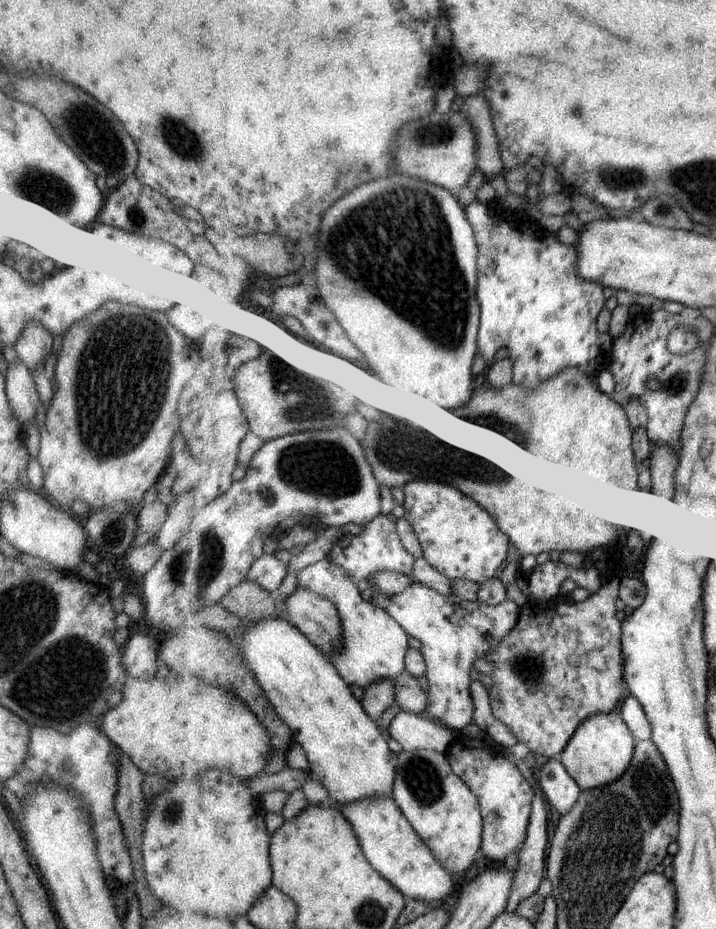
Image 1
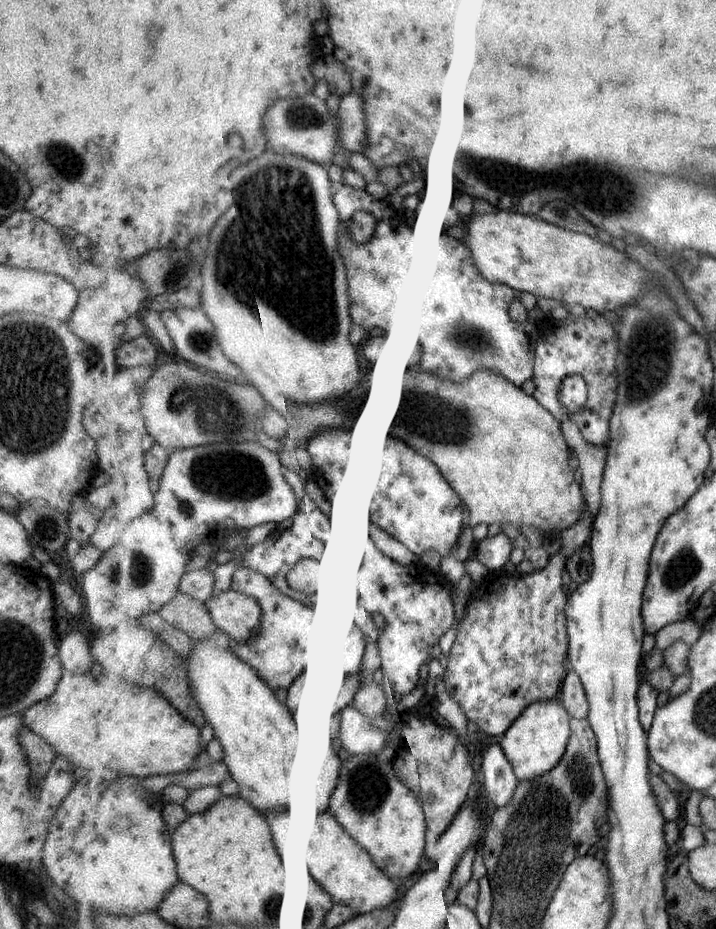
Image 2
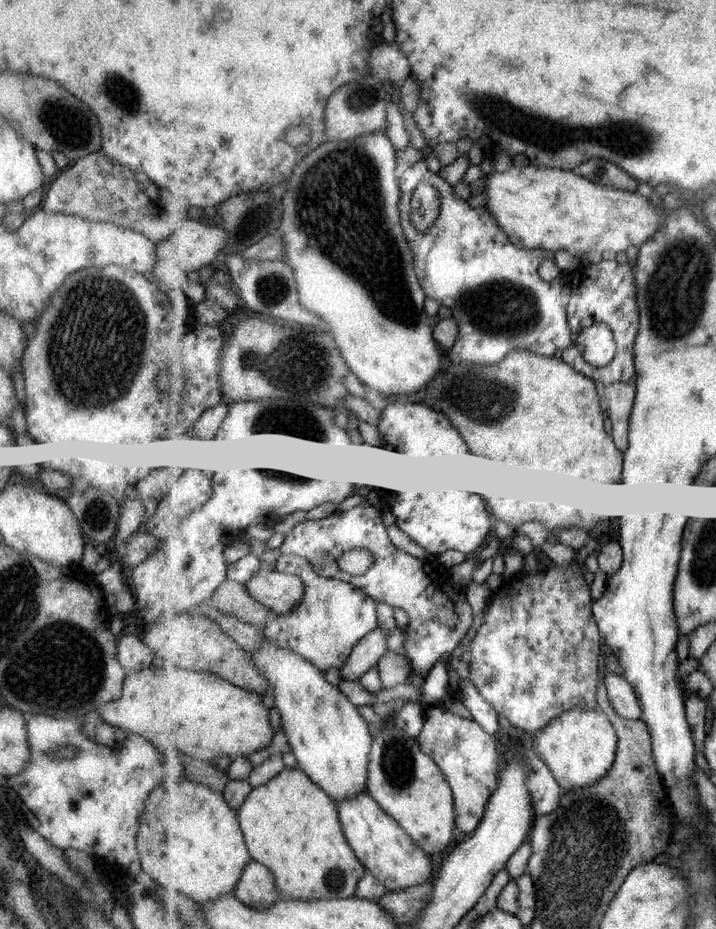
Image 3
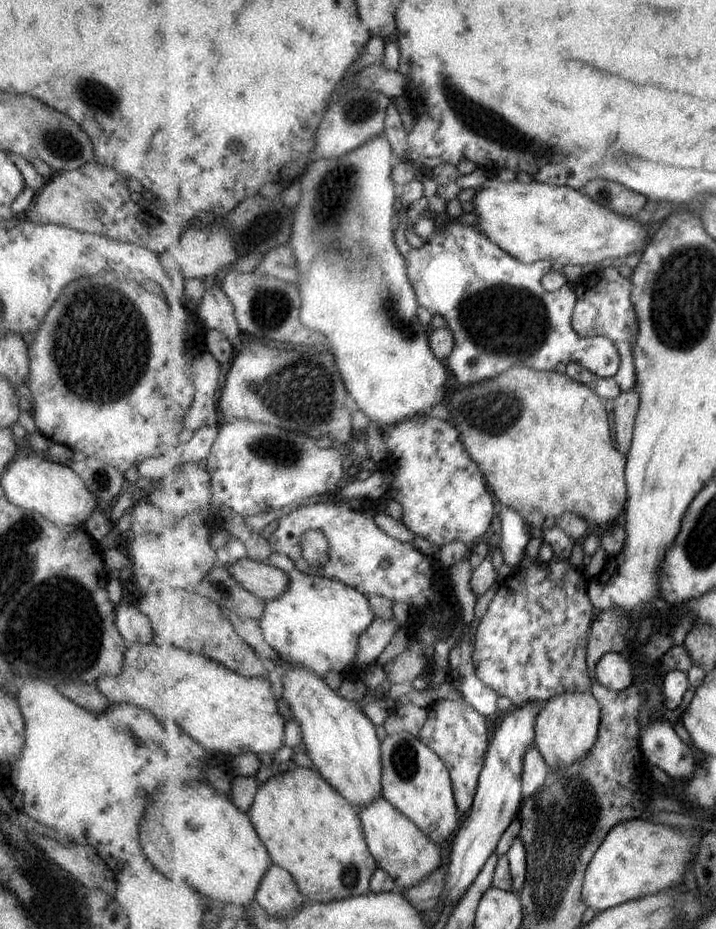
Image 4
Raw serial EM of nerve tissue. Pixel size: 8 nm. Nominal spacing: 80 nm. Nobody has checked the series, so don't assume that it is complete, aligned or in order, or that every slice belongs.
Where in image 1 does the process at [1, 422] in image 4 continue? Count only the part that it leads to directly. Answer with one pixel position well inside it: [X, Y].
[19, 381]

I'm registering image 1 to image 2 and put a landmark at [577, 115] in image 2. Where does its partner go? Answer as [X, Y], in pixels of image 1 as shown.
[698, 120]

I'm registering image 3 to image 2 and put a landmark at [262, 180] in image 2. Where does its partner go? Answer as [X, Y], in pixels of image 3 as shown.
[332, 164]

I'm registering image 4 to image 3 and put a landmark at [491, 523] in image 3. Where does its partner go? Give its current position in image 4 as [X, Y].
[495, 507]

